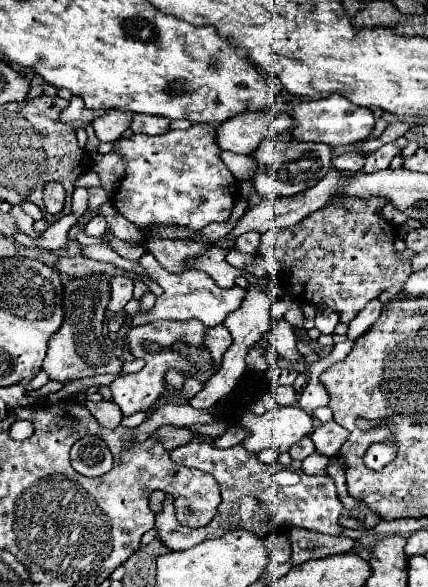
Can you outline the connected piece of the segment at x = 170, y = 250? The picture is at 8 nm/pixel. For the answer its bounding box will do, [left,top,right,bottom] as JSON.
[144,237,208,273]

